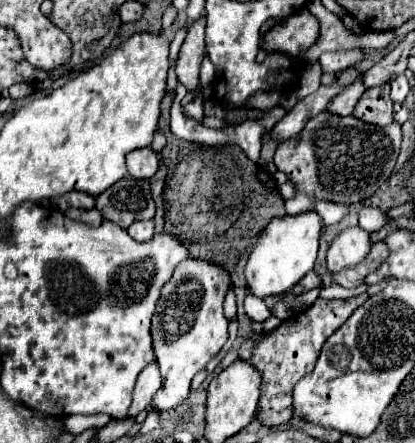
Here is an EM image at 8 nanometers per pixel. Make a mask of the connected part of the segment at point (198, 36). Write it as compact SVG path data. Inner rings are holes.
M199 18L191 24L185 44L181 46L177 58L177 78L187 90L199 88L199 70L205 56L205 18Z

